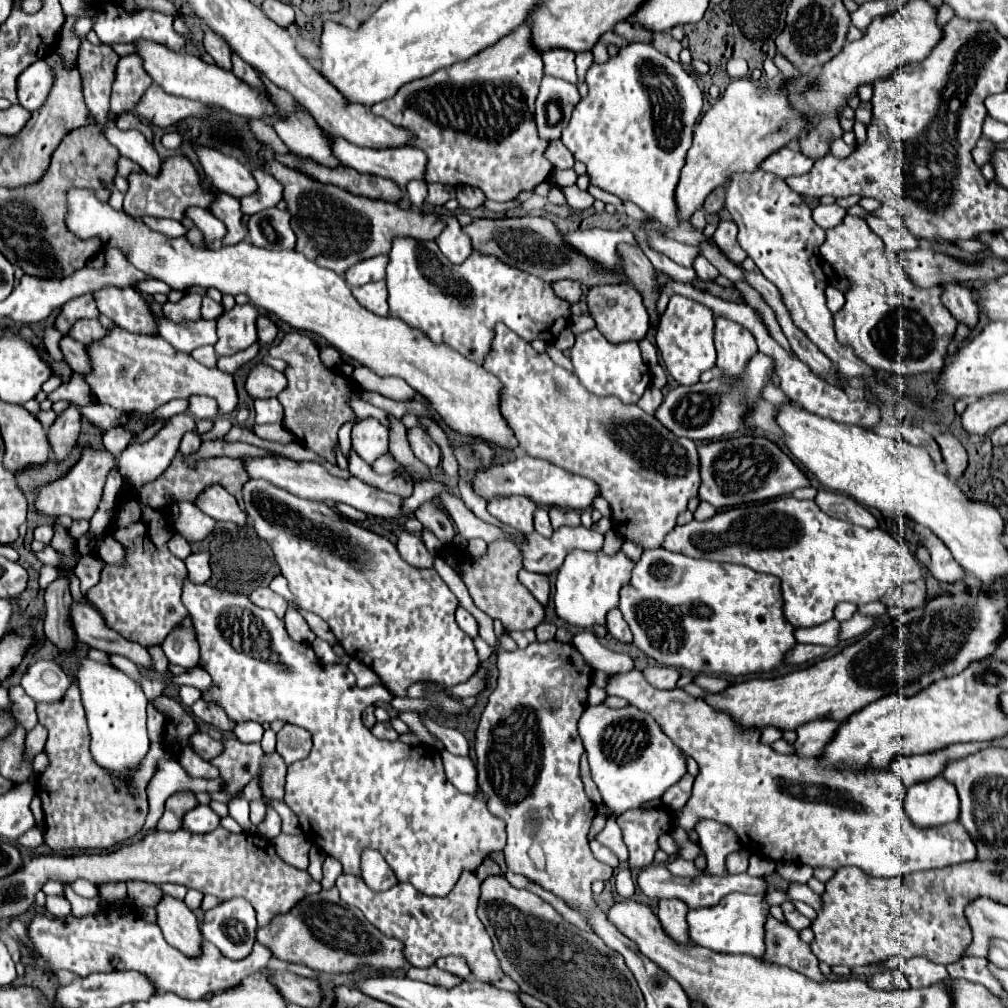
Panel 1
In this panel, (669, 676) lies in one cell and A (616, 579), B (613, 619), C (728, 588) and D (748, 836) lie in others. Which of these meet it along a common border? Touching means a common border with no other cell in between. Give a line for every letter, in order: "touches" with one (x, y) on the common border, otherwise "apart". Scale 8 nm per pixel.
A: apart
B: apart
C: touches (667, 666)
D: touches (653, 685)

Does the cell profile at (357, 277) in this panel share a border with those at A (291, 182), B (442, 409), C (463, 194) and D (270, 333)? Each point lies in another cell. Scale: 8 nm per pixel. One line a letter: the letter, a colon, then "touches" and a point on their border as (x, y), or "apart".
A: touches (364, 259)
B: touches (347, 283)
C: apart
D: apart

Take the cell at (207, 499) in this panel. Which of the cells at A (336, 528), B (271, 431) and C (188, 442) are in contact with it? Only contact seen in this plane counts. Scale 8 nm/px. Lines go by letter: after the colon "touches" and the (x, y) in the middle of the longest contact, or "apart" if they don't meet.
A: touches (246, 514)
B: apart
C: apart

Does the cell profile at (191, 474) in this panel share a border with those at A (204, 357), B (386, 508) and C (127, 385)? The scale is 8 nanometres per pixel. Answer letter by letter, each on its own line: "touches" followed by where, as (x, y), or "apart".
A: apart
B: touches (243, 468)
C: apart

